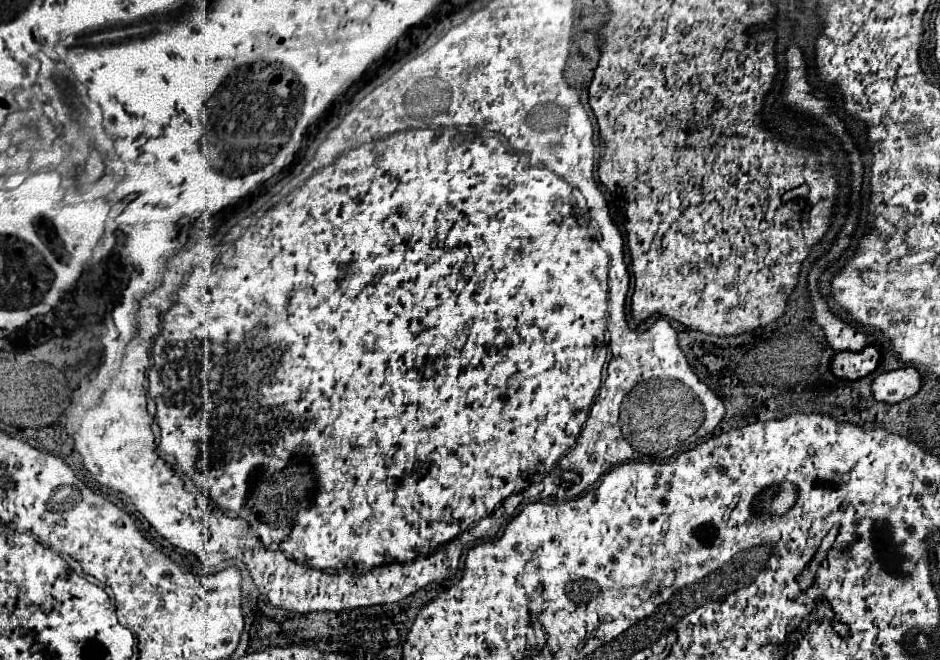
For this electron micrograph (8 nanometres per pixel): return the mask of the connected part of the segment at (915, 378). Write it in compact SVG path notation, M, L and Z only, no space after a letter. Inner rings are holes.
M905 367L905 369L879 375L871 387L873 387L873 395L877 401L899 403L919 393L921 385L923 385L921 373L915 367Z

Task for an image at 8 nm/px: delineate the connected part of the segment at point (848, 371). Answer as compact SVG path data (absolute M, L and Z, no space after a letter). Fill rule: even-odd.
M871 345L865 347L861 353L853 353L853 351L843 351L837 353L831 369L835 371L835 375L843 377L843 379L861 379L871 375L881 363L881 349Z

